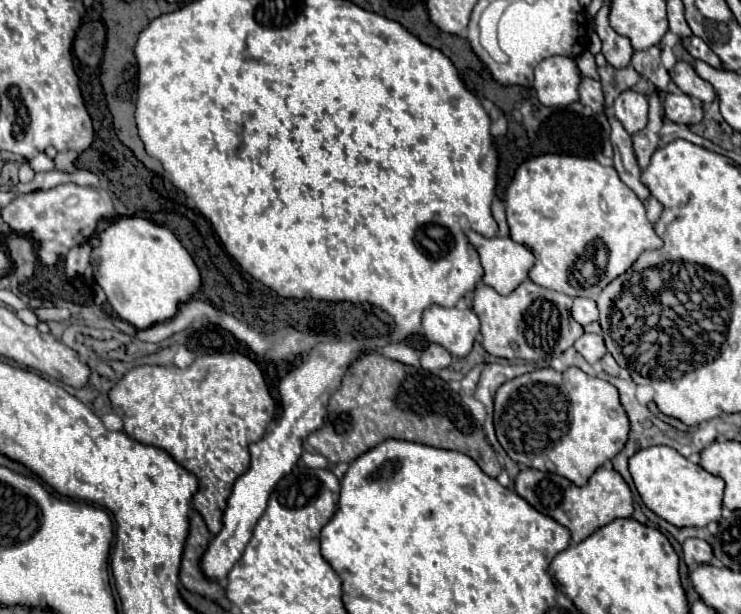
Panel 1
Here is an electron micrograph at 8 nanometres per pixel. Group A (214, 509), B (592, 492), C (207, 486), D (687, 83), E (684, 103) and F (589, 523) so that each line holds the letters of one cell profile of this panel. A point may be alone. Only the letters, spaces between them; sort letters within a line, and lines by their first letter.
A C
B F
D
E

